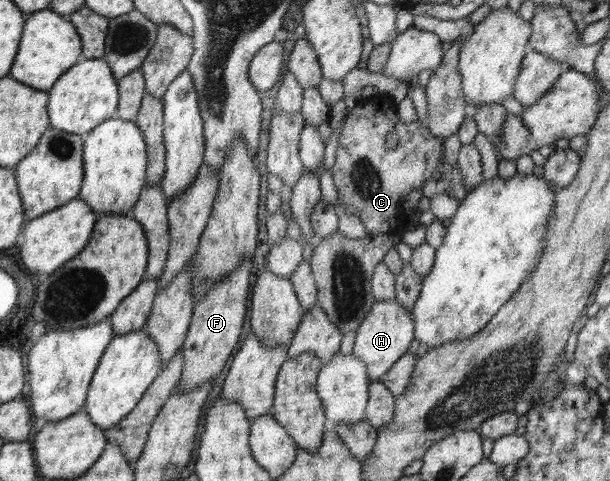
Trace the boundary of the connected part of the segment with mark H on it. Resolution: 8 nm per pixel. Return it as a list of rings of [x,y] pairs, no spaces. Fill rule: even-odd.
[[[396,299],[376,300],[356,331],[352,354],[365,363],[366,372],[371,381],[380,381],[391,369],[391,365],[408,353],[411,342],[415,340],[414,331],[415,324],[412,315]]]

